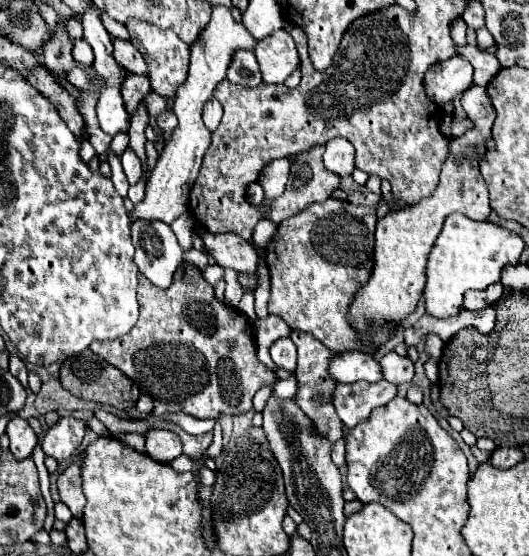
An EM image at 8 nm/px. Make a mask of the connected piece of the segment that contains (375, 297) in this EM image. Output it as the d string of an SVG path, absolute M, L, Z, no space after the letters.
M472 85L462 95L462 107L468 119L474 123L470 133L464 133L458 139L450 141L450 159L446 157L440 173L440 181L436 191L422 199L420 203L408 205L398 211L390 211L386 217L378 219L376 225L376 247L374 247L374 269L370 281L356 293L348 321L368 337L378 325L392 321L400 325L400 321L410 315L422 297L424 281L426 281L426 261L428 253L442 231L442 223L450 213L462 213L474 221L486 221L490 215L488 205L488 187L480 175L480 159L486 155L486 141L492 139L492 125L496 119L496 111L490 103L486 87Z

